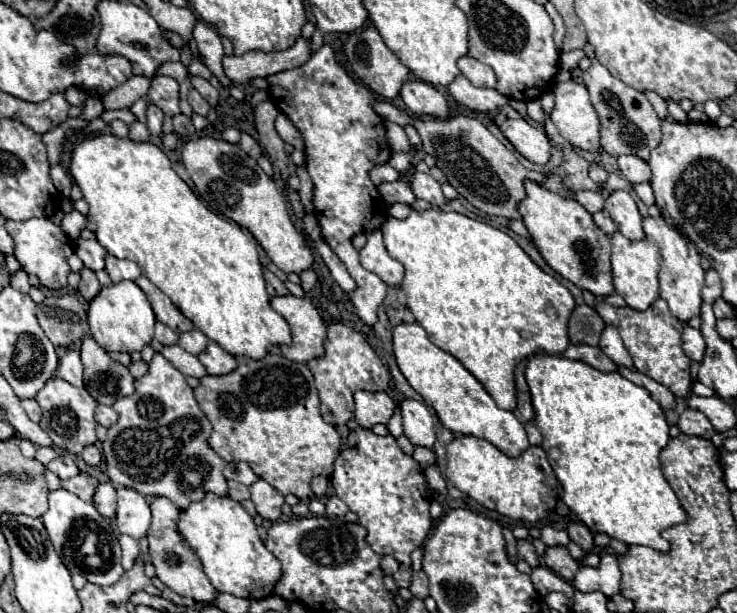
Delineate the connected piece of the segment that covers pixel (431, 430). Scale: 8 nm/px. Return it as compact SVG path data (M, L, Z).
M404 400L402 406L402 420L406 426L406 438L414 446L424 446L424 448L434 448L436 442L436 430L434 418L430 409L422 402L416 400Z

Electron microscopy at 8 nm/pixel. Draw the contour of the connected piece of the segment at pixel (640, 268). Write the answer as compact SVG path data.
M620 232L612 234L612 282L616 294L620 294L626 304L634 310L648 310L658 300L658 270L660 270L660 254L658 248L650 240L632 242Z

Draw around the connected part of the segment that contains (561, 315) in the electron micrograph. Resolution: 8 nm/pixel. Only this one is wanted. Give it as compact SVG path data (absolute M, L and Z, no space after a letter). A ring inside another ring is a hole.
M412 210L408 218L386 218L384 244L388 254L402 262L406 268L402 280L402 292L406 294L406 306L412 310L416 322L428 332L430 340L450 352L466 370L470 370L494 402L502 410L516 408L514 368L524 354L562 354L568 348L568 320L576 308L574 296L554 276L540 270L528 254L502 230L472 220L458 212L444 210Z

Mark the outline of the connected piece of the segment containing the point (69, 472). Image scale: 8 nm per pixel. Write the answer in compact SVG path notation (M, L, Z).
M68 454L58 456L56 460L52 460L52 462L48 464L48 470L50 470L50 472L54 472L56 476L66 476L66 478L76 476L76 474L80 472L80 470L78 470L78 466L74 464L72 456L68 456Z

